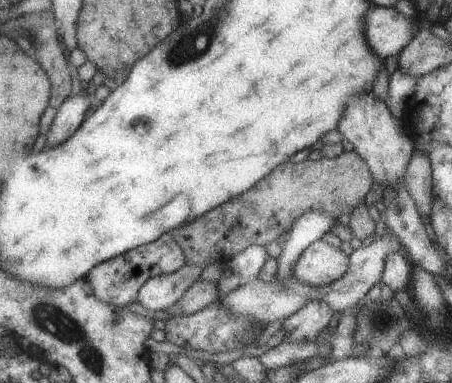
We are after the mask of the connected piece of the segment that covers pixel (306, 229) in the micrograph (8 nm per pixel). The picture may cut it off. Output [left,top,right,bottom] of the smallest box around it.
[277,211,336,279]

